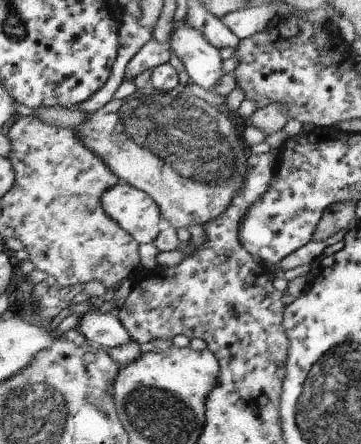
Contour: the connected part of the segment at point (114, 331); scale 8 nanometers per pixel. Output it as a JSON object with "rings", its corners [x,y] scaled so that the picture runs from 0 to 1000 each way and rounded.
{"rings":[[[247,698],[224,709],[211,739],[260,782],[327,782],[366,764],[355,743],[332,732],[321,703]]]}

